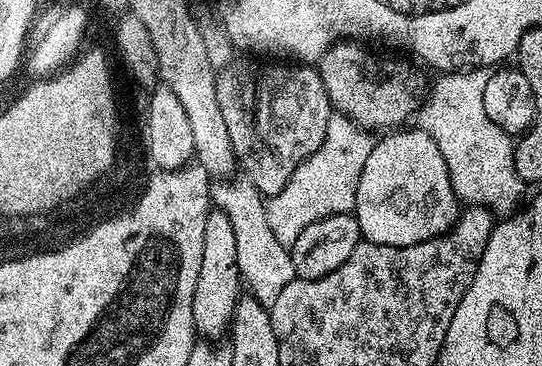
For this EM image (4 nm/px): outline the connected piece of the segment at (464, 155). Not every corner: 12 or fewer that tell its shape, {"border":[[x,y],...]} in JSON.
{"border":[[486,69],[439,79],[417,126],[460,203],[524,201],[516,143],[485,112]]}

